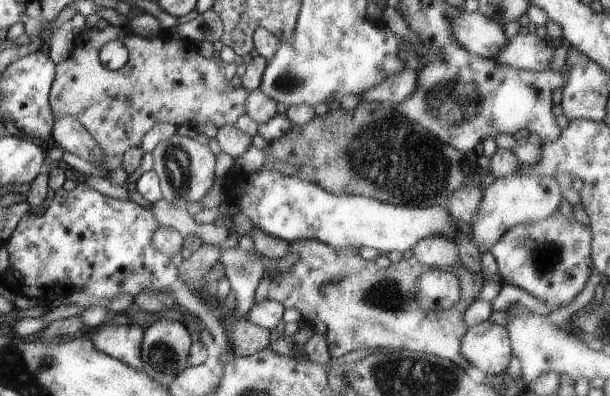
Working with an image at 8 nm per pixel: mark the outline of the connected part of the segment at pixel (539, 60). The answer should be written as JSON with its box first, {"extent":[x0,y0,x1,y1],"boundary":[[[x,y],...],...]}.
{"extent":[492,33,556,71],"boundary":[[[518,33],[513,39],[509,40],[509,43],[497,54],[497,56],[494,56],[492,60],[497,63],[504,63],[508,66],[513,66],[517,69],[545,71],[549,68],[550,62],[552,62],[552,53],[556,49],[552,47],[551,42],[551,39],[542,39],[538,37],[536,33]]]}

